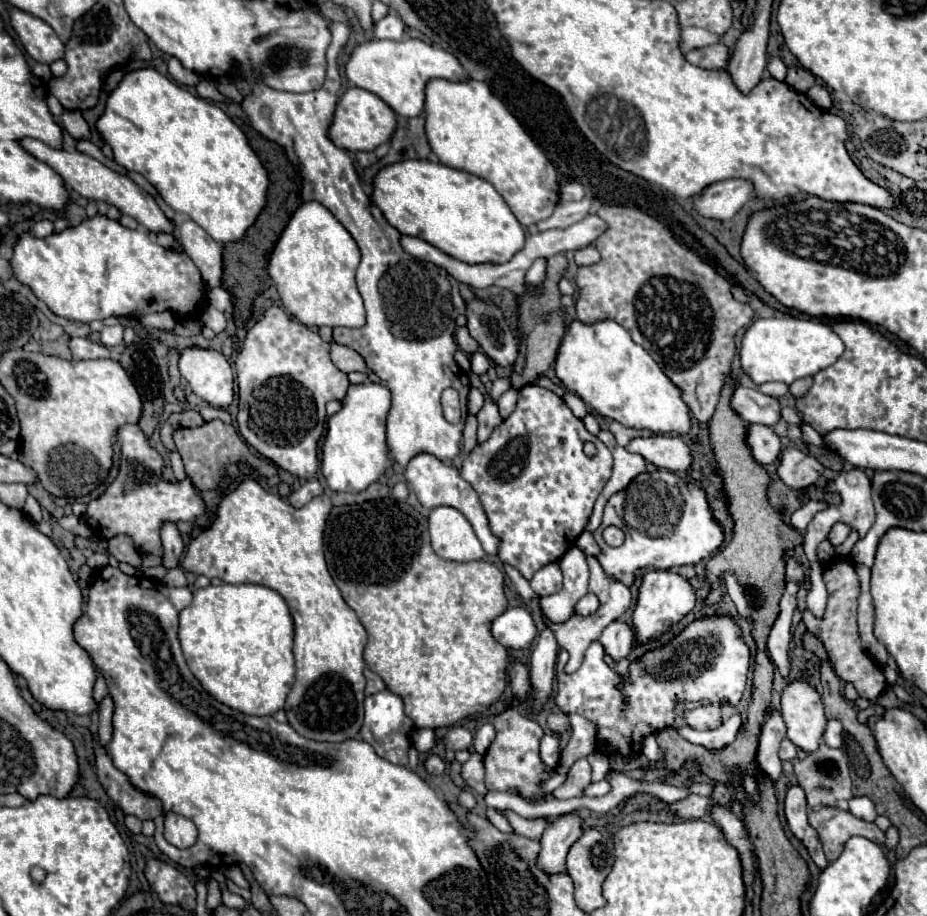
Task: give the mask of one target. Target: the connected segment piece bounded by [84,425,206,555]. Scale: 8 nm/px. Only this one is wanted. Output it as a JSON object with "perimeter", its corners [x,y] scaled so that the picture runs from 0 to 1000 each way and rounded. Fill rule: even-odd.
{"perimeter":[[[149,464],[129,466],[127,479],[132,481],[132,492],[136,492],[136,499],[129,501],[129,519],[108,545],[95,549],[91,569],[106,586],[121,588],[127,582],[136,582],[145,588],[149,604],[175,606],[175,593],[173,593],[175,573],[179,569],[186,571],[209,569],[211,564],[220,562],[222,558],[220,545],[205,523],[198,523],[196,527],[177,525],[175,499],[170,497],[168,490],[160,486],[160,479],[155,477]]]}

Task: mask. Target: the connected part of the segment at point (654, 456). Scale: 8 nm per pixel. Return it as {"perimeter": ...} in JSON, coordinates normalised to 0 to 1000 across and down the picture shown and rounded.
{"perimeter":[[[703,475],[697,479],[682,479],[675,488],[680,495],[690,495],[697,503],[721,514],[742,514],[746,495],[731,475]]]}

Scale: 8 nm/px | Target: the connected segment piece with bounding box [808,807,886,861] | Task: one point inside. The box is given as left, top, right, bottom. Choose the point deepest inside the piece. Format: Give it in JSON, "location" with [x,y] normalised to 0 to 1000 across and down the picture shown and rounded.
{"location":[900,903]}

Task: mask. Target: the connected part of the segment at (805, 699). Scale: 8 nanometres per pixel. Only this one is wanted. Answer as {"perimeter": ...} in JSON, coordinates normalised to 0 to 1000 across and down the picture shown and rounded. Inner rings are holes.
{"perimeter":[[[867,741],[854,743],[844,759],[844,783],[850,794],[850,807],[867,822],[878,822],[891,798],[887,763]]]}

